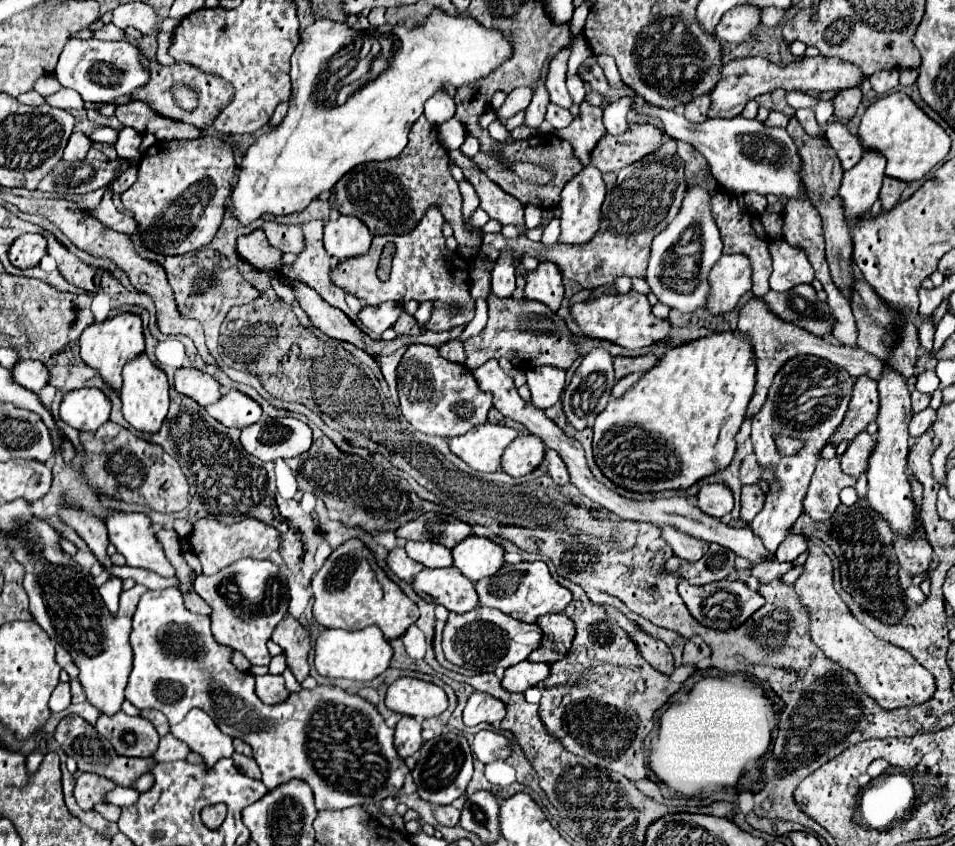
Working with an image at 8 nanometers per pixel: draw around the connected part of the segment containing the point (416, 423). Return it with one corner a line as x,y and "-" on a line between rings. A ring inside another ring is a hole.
411,344
399,364
399,400
405,420
427,436
453,438
487,422
493,396
479,390
471,370
439,356
437,348

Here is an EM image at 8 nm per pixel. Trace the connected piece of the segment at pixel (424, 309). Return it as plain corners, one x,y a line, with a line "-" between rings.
421,302
419,308
417,308
417,312
413,314
415,322
417,322
421,328
427,324
427,320
429,320
429,316
431,316
431,308
433,308
431,302

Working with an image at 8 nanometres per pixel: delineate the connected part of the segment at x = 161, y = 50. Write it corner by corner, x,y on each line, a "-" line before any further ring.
159,32
157,34
157,62
159,64
173,64
175,60
169,56
169,48
173,44
173,34

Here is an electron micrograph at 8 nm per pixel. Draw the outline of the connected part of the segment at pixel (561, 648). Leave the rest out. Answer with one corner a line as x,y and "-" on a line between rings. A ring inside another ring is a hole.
545,614
539,616
535,622
541,632
541,646
529,654
529,662
545,662
553,664
565,656
571,648
573,640
573,622
565,614

